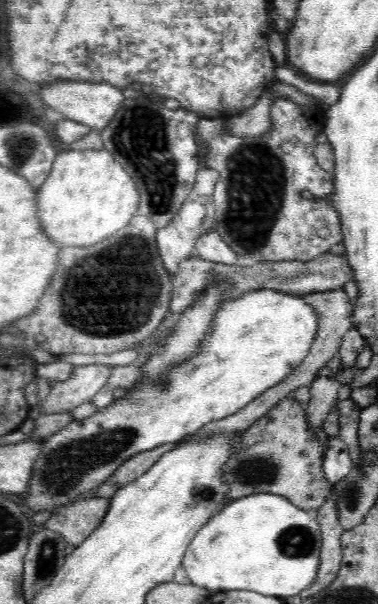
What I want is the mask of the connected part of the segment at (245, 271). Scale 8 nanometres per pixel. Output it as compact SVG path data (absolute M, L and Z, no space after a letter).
M331 253L321 254L320 257L306 261L260 261L252 266L222 264L204 260L200 257L190 257L180 261L176 274L171 275L170 312L182 314L186 308L194 304L212 285L218 283L224 287L220 299L232 300L242 293L253 290L275 290L293 295L306 295L321 291L342 289L346 282L354 281L354 269L350 268L348 259L343 255Z

